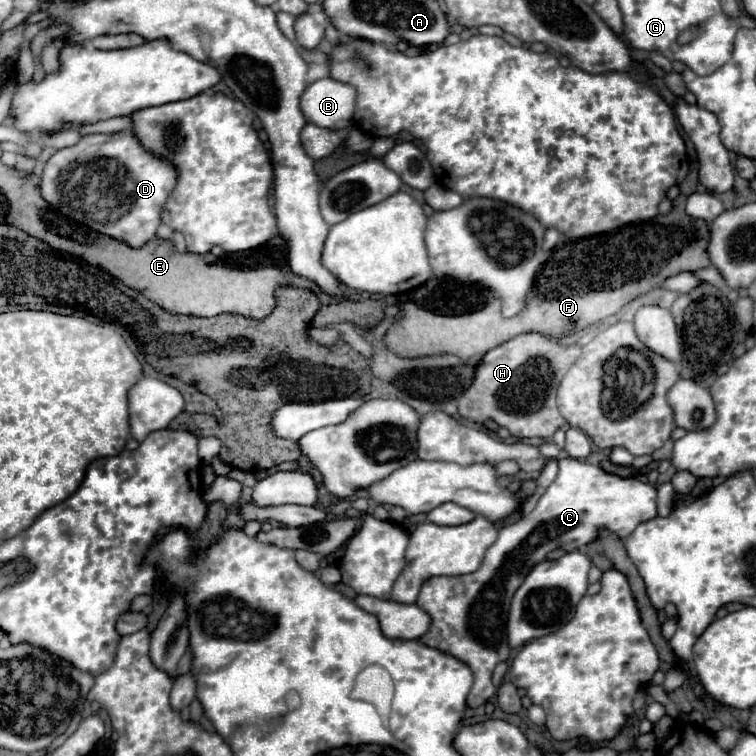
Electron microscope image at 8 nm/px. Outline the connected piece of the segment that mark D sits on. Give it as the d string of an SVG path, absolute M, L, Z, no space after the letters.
M129 131L109 135L87 135L77 145L57 151L45 165L41 177L41 193L47 203L59 209L63 215L87 225L103 235L127 241L131 247L145 245L155 237L161 223L159 211L175 187L175 169L161 157L149 155Z

